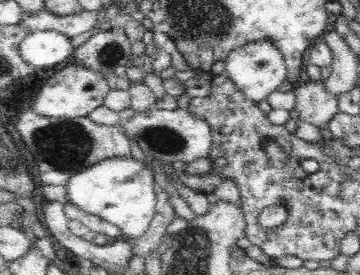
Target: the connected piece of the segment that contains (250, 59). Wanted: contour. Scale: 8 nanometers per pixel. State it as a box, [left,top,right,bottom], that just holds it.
[224,41,287,103]

